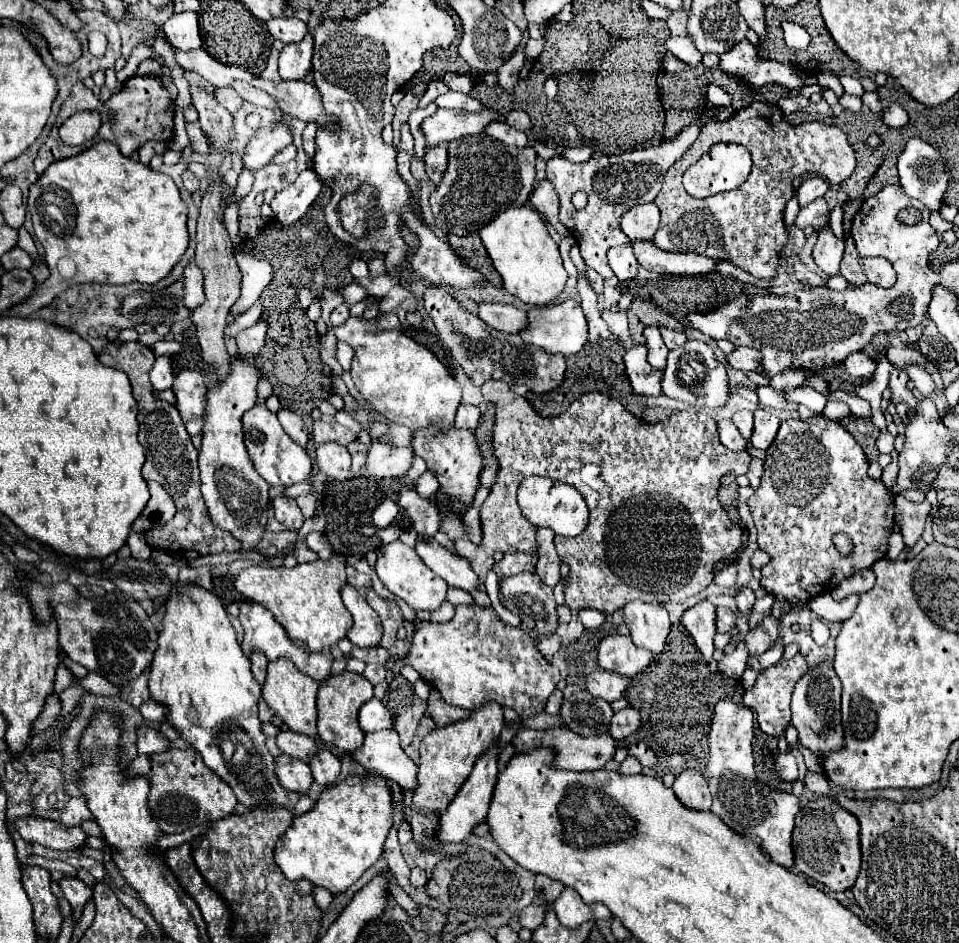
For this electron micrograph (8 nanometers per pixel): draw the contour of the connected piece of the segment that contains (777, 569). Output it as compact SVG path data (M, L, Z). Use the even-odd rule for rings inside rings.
M816 413L806 421L788 419L780 423L780 431L766 451L762 485L748 499L758 529L758 545L772 555L772 561L762 567L762 587L786 601L794 597L810 601L820 593L830 593L840 581L850 579L856 569L868 569L886 555L888 537L894 529L894 495L880 479L868 477L866 471L868 459L862 447L838 421ZM836 533L846 533L852 539L854 551L850 555L842 555L832 543Z

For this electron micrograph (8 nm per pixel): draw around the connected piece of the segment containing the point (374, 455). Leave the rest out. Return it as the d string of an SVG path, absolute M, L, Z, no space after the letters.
M372 441L366 459L366 471L362 477L374 481L386 477L402 477L408 473L412 457L414 457L412 447L392 447L380 441Z

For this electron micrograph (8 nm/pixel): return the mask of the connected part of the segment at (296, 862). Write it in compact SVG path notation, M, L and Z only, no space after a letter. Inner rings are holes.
M350 775L326 787L308 813L294 817L276 845L276 863L290 881L308 879L332 893L342 893L382 857L384 841L394 825L392 811L392 793L384 777Z

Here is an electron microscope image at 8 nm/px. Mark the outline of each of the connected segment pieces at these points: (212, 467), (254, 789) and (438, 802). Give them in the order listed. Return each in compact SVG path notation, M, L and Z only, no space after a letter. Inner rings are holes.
M244 357L232 361L232 375L222 383L208 383L206 393L206 413L202 429L202 447L200 447L200 479L202 495L208 507L208 515L214 525L224 531L230 531L244 547L256 547L268 525L268 489L270 485L256 475L252 459L244 445L242 435L242 415L256 403L256 383L258 369L248 363Z
M184 583L180 595L166 599L166 613L162 619L162 631L158 635L158 649L150 665L150 695L154 701L168 709L168 723L174 725L184 739L188 739L196 751L202 753L204 763L216 771L234 791L236 799L246 807L284 807L286 791L274 777L274 757L264 747L264 733L258 719L258 699L262 687L256 683L250 671L250 659L244 657L232 623L228 621L222 601L198 583Z
M494 701L484 705L482 709L474 711L466 721L438 727L430 731L420 743L420 767L418 767L418 787L412 793L412 805L418 811L426 813L442 813L452 803L456 793L460 791L462 783L472 771L474 761L482 755L500 735L504 725L502 707Z

